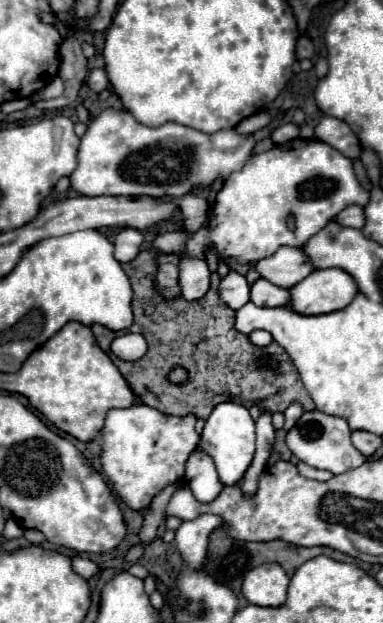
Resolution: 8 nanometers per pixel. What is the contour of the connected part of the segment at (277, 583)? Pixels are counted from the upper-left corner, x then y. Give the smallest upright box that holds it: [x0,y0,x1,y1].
[242,562,288,606]

